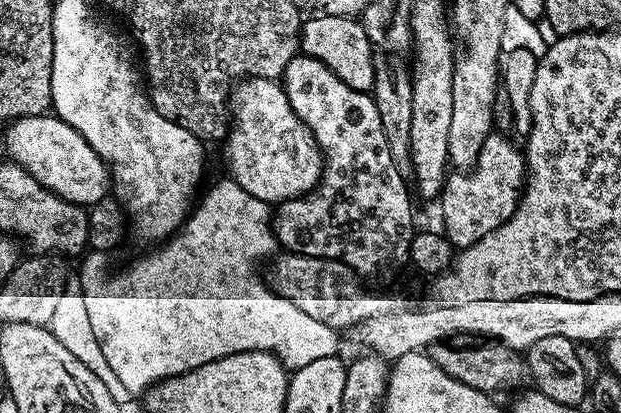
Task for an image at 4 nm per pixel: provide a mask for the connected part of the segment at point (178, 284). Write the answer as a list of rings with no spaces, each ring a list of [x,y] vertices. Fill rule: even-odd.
[[[231,179],[224,180],[217,182],[205,198],[203,198],[204,196],[200,198],[199,204],[190,212],[180,232],[168,238],[160,247],[154,248],[157,250],[150,257],[139,258],[122,275],[121,286],[117,283],[111,285],[105,280],[105,267],[109,259],[111,259],[109,253],[88,250],[82,256],[81,260],[83,261],[80,269],[77,270],[77,276],[82,281],[82,287],[85,291],[85,304],[91,328],[95,334],[95,340],[102,350],[106,365],[111,367],[113,373],[121,380],[130,395],[144,394],[145,390],[150,389],[152,385],[158,385],[159,382],[166,381],[169,377],[177,377],[180,373],[190,373],[192,369],[203,363],[211,363],[215,359],[223,359],[227,355],[235,355],[243,351],[273,353],[289,371],[307,367],[307,363],[315,363],[315,359],[338,356],[338,330],[327,327],[327,323],[319,323],[315,319],[311,319],[311,315],[299,311],[299,307],[295,307],[295,303],[291,303],[289,299],[283,299],[279,294],[273,292],[272,288],[262,278],[262,282],[257,278],[257,265],[253,261],[261,261],[264,257],[266,259],[272,258],[278,248],[277,238],[273,236],[270,206],[266,202],[255,199],[255,195],[247,195],[247,191],[243,191],[243,187],[239,187],[239,183],[235,183]]]

